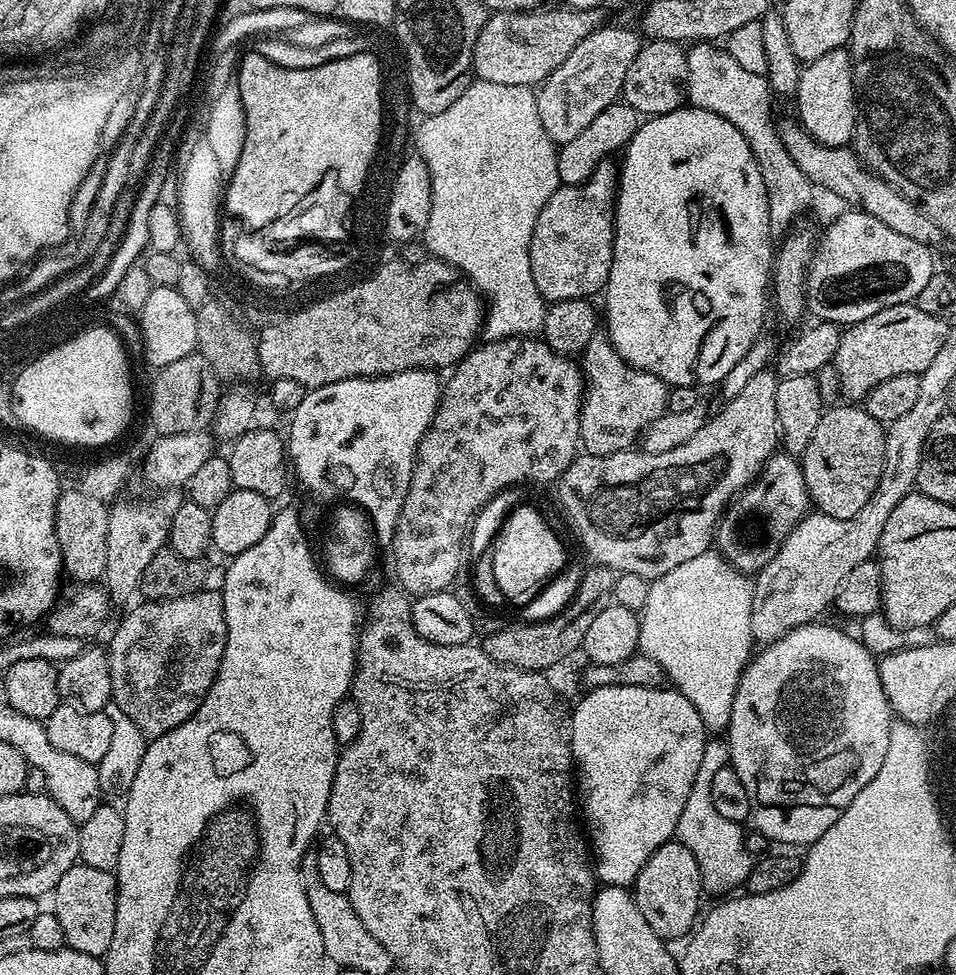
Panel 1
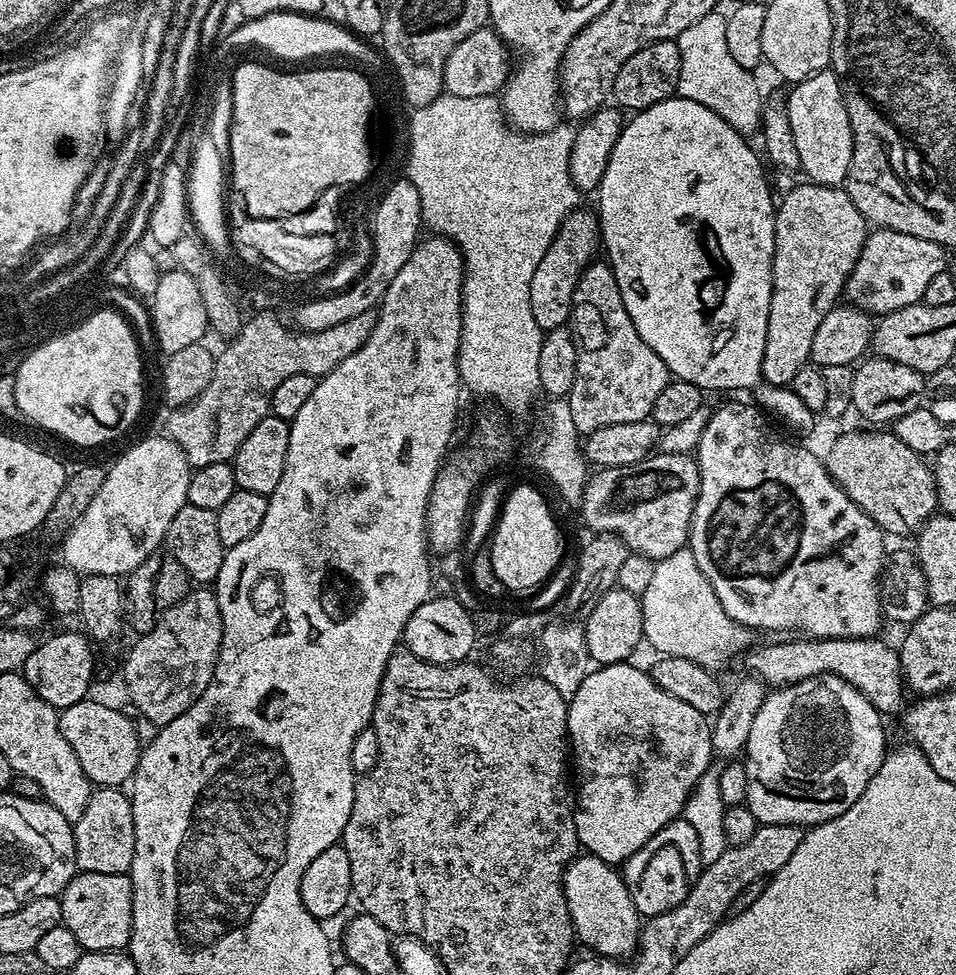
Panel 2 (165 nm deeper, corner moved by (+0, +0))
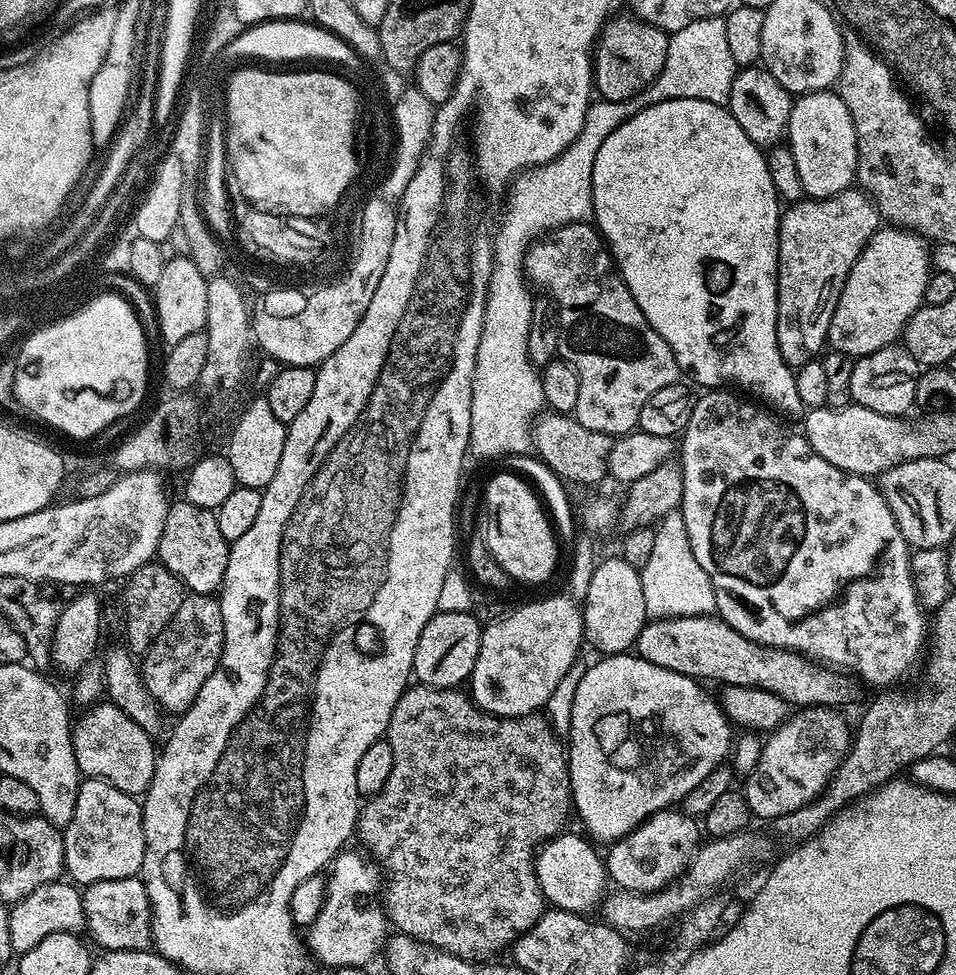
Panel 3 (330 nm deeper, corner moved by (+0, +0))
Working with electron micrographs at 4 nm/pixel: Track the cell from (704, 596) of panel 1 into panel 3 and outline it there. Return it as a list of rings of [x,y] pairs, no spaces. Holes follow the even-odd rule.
[[[671,512],[661,518],[655,525],[654,546],[643,568],[639,569],[642,582],[642,595],[646,597],[646,610],[654,620],[665,620],[668,616],[710,616],[716,612],[716,595],[712,579],[698,566],[690,538],[681,535],[680,540],[672,540],[678,533],[686,530],[684,515]],[[664,536],[668,540],[664,540]]]

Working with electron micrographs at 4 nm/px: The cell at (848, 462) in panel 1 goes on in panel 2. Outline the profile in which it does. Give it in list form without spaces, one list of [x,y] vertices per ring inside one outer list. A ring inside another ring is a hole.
[[[874,431],[840,435],[824,456],[825,468],[847,496],[864,513],[874,517],[885,533],[913,535],[937,511],[935,471],[893,431]]]

